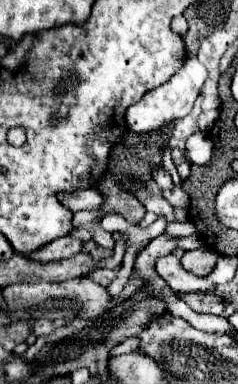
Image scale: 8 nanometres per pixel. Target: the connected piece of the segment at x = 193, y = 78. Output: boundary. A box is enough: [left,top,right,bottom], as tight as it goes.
[126,57,206,134]

